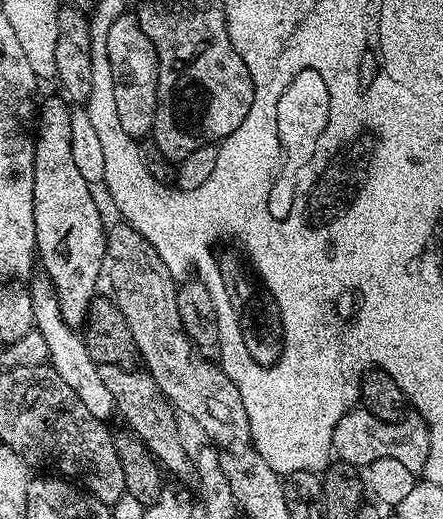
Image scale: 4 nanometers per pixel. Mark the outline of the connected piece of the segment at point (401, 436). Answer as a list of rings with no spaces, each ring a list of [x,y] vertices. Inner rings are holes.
[[[352,408],[333,428],[331,448],[334,457],[341,462],[348,462],[357,467],[365,467],[373,464],[373,460],[388,458],[389,460],[401,460],[405,468],[419,475],[419,466],[423,465],[424,451],[427,442],[424,431],[418,424],[406,424],[397,426],[394,422],[382,422],[373,416],[373,412],[362,408]]]

